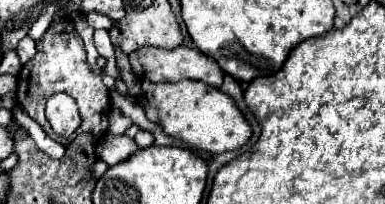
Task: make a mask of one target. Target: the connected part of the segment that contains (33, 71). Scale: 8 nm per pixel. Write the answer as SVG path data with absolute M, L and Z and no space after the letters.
M64 19L60 23L54 23L46 29L46 33L38 39L36 43L36 55L22 67L22 71L18 73L18 91L16 91L16 101L18 105L32 117L36 119L42 129L52 137L56 139L58 143L66 145L68 141L72 139L64 139L64 137L58 137L46 115L44 115L44 107L46 107L46 101L50 95L54 93L66 93L70 97L74 97L74 101L78 103L80 107L80 117L82 117L82 123L78 127L76 133L80 131L92 131L96 139L100 139L106 129L108 129L108 111L110 111L110 97L108 97L108 89L104 87L102 79L98 75L94 75L88 65L86 65L86 49L84 49L84 43L82 43L82 37L80 33L74 29L72 21Z

